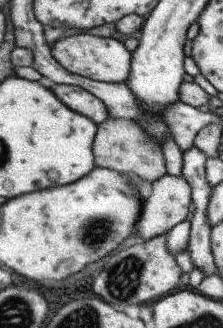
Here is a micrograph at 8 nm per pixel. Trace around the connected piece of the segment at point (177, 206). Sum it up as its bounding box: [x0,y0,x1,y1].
[135,174,191,241]

